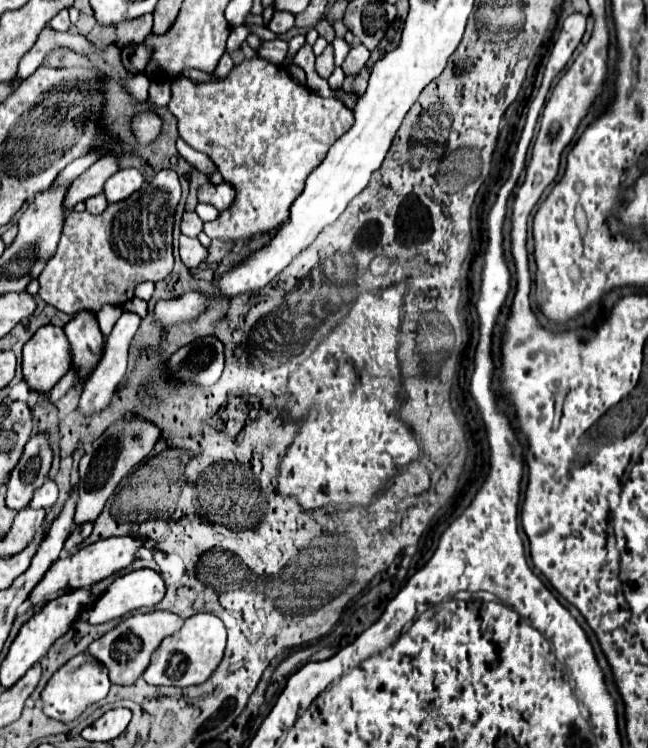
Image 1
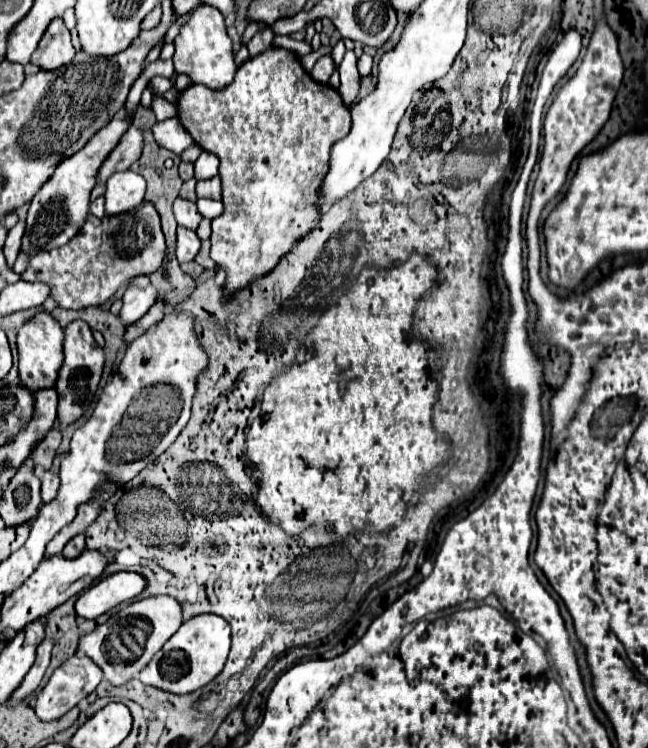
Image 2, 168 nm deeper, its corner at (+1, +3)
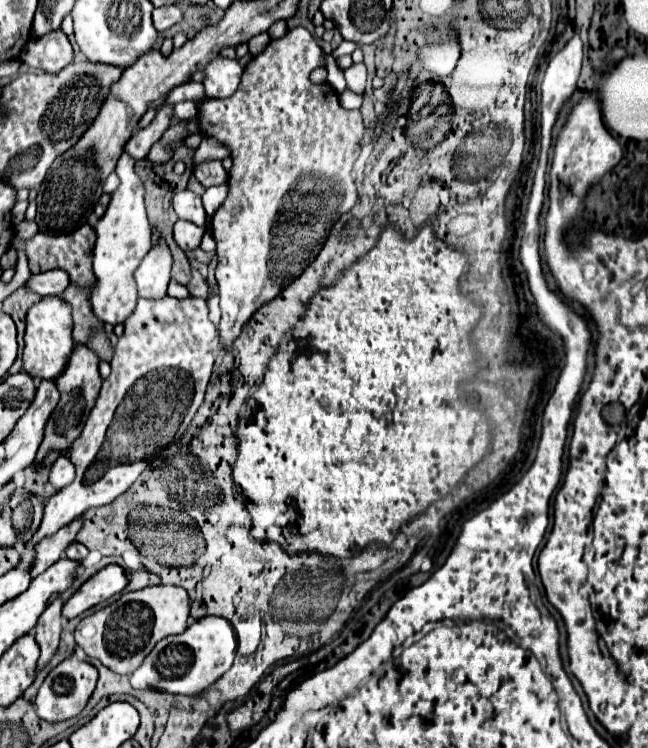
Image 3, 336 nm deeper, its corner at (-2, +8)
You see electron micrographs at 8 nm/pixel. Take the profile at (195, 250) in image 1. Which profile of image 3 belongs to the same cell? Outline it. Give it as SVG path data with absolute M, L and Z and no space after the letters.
M177 220L177 222L175 222L173 238L175 238L175 242L179 244L179 248L187 252L187 250L199 248L201 238L203 238L203 232L205 232L205 228L199 228L199 226L195 226L195 224L189 224L187 220Z

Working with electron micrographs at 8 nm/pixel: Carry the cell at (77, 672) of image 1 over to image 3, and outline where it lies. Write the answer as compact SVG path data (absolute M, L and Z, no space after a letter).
M77 656L63 660L57 668L53 668L47 674L47 678L43 680L43 684L37 692L37 698L35 698L37 716L47 722L61 722L61 720L75 718L87 706L87 702L97 686L97 678L99 678L99 672L89 662L81 662L81 660L77 660Z

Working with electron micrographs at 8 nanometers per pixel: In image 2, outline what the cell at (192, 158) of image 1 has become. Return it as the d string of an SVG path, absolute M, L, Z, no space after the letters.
M176 117L166 119L166 121L158 121L154 125L154 139L158 141L158 145L162 145L178 155L194 143L190 133L180 125L180 121Z

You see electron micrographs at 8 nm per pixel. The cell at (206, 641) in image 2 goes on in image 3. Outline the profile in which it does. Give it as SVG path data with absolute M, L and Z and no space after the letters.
M219 616L199 618L193 626L189 626L181 634L173 634L157 642L157 646L149 652L143 664L129 676L131 686L135 690L159 690L169 694L199 694L209 688L215 680L219 680L233 664L237 648L237 636L233 626Z

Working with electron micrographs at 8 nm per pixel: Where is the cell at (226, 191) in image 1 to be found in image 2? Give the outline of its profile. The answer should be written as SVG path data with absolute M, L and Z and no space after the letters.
M212 177L212 179L206 179L206 181L198 181L196 193L198 193L198 197L206 197L206 199L216 199L218 201L222 197L220 177Z

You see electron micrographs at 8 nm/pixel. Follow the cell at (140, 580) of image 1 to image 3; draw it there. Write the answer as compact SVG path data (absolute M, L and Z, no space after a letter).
M109 564L97 574L93 574L85 584L81 584L81 588L65 602L63 616L67 620L77 618L91 606L97 606L103 600L119 594L125 586L127 586L127 576L123 568L117 564Z

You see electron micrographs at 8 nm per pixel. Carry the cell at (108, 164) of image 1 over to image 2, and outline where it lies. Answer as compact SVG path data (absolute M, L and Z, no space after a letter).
M132 125L132 127L122 135L122 139L120 139L120 143L114 147L114 151L112 151L112 153L104 159L104 163L100 165L98 175L96 175L96 183L102 185L102 183L106 183L106 179L108 179L112 173L126 171L126 169L140 157L142 145L144 145L142 131Z

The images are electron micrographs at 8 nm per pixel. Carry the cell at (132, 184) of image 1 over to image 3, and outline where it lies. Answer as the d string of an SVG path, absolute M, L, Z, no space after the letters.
M123 152L117 162L117 176L121 178L121 186L111 194L111 202L103 214L103 218L95 224L95 248L93 248L93 274L95 284L89 292L89 306L95 318L105 324L117 326L125 322L125 318L135 310L137 304L137 284L135 284L135 270L151 250L151 226L147 222L145 204L143 204L143 182L133 170L135 160Z

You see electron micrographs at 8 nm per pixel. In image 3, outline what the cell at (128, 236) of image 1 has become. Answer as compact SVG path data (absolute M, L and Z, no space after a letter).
M89 224L81 226L77 232L71 232L69 236L45 236L37 234L31 240L27 240L27 258L29 258L29 268L33 274L51 270L51 268L63 268L69 272L71 282L79 286L91 286L93 284L93 270L91 270L91 260L93 260L93 228Z

